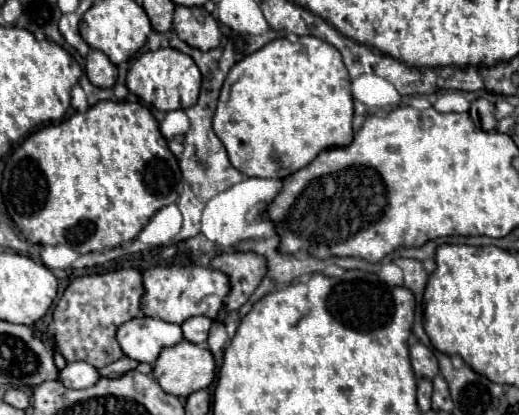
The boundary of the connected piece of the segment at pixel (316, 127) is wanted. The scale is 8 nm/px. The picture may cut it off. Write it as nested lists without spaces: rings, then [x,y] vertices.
[[[313,35],[269,41],[263,49],[247,55],[229,69],[213,117],[213,131],[223,141],[231,165],[247,177],[289,177],[309,165],[319,151],[343,147],[353,141],[353,97],[349,85],[351,79],[341,53],[327,41]]]

